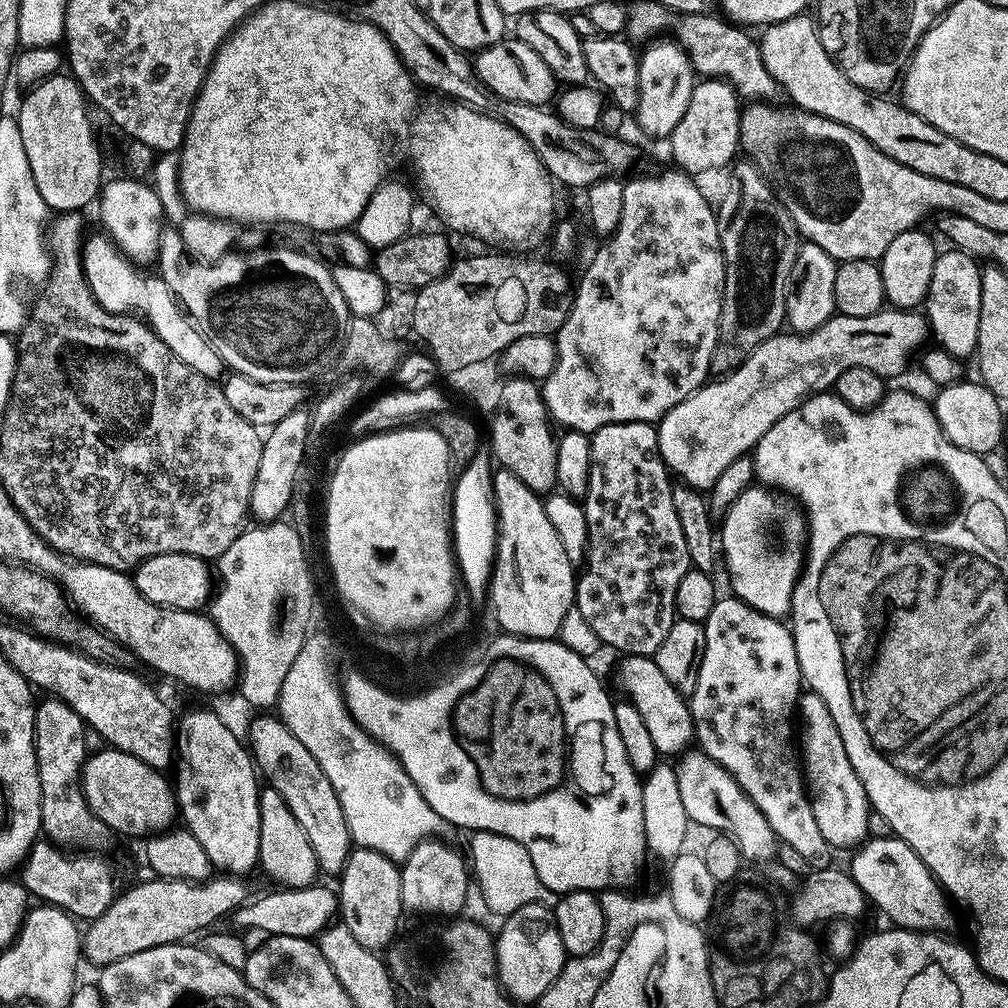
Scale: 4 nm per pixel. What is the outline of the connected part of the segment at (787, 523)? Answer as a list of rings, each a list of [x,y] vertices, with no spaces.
[[[749,486],[724,513],[722,523],[724,525],[718,528],[718,548],[722,553],[722,568],[724,564],[728,571],[731,595],[768,616],[787,617],[792,611],[792,591],[806,563],[806,545],[810,533],[803,507],[788,493],[771,486]]]

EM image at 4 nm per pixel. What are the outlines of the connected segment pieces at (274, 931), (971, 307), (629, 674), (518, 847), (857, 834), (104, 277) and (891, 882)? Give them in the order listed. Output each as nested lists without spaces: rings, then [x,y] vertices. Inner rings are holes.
[[[323,883],[307,884],[304,888],[277,887],[276,892],[268,892],[257,900],[249,899],[231,913],[231,927],[257,928],[268,936],[303,936],[315,937],[321,929],[328,926],[338,912],[338,896],[335,891],[323,888]]]
[[[959,250],[941,251],[936,258],[934,274],[932,275],[932,291],[930,305],[932,313],[927,313],[926,319],[935,343],[945,348],[952,356],[971,357],[978,342],[978,318],[982,318],[982,268],[976,257]]]
[[[625,655],[621,660],[624,661],[620,664],[620,684],[628,695],[625,696],[627,703],[632,704],[638,714],[642,714],[642,722],[646,722],[650,738],[654,738],[657,753],[664,755],[665,752],[672,757],[683,753],[694,740],[692,711],[688,708],[688,700],[674,686],[670,686],[670,682],[666,682],[666,674],[658,670],[653,657]]]
[[[473,831],[471,836],[467,855],[474,873],[474,884],[480,887],[480,896],[492,913],[505,916],[524,905],[547,903],[551,899],[552,893],[538,878],[533,859],[521,843],[493,832]]]
[[[805,691],[798,701],[798,716],[804,719],[804,729],[798,732],[798,756],[802,761],[802,779],[806,785],[808,801],[822,830],[822,838],[833,849],[848,848],[859,845],[869,835],[868,816],[870,805],[868,795],[846,758],[846,746],[842,746],[842,734],[826,710],[826,702],[817,692]],[[852,844],[852,845],[851,845]]]
[[[89,235],[82,244],[84,257],[84,277],[94,294],[94,298],[106,310],[111,312],[127,313],[135,310],[142,317],[145,324],[190,366],[190,370],[198,370],[208,380],[216,380],[219,372],[225,371],[224,359],[210,346],[210,342],[204,337],[186,315],[176,295],[166,286],[166,282],[158,274],[147,276],[143,267],[137,266],[111,243],[107,235]]]
[[[895,834],[887,835],[873,835],[851,853],[852,861],[848,864],[852,871],[851,883],[857,884],[865,901],[871,907],[873,904],[878,911],[885,912],[895,927],[917,932],[943,933],[943,928],[952,924],[953,905],[949,897],[908,843]]]

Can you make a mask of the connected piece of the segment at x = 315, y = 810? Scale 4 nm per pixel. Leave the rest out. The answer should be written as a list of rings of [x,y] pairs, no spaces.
[[[256,714],[248,724],[246,744],[259,775],[268,779],[265,780],[267,787],[278,790],[282,798],[286,798],[290,814],[294,814],[302,830],[306,830],[306,838],[310,838],[310,846],[314,846],[314,858],[320,864],[320,872],[339,874],[354,845],[342,814],[342,802],[338,802],[338,794],[334,794],[330,778],[322,774],[322,766],[314,762],[314,754],[294,738],[292,731],[276,714]]]

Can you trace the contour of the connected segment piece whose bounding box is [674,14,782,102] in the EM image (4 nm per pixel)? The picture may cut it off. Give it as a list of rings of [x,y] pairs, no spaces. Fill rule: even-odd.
[[[683,14],[677,15],[676,33],[674,39],[683,48],[685,54],[690,58],[693,68],[704,78],[726,78],[728,83],[736,89],[736,95],[748,102],[776,102],[782,96],[782,89],[779,82],[766,70],[766,62],[762,62],[760,45],[755,39],[747,36],[743,27],[713,14]]]

